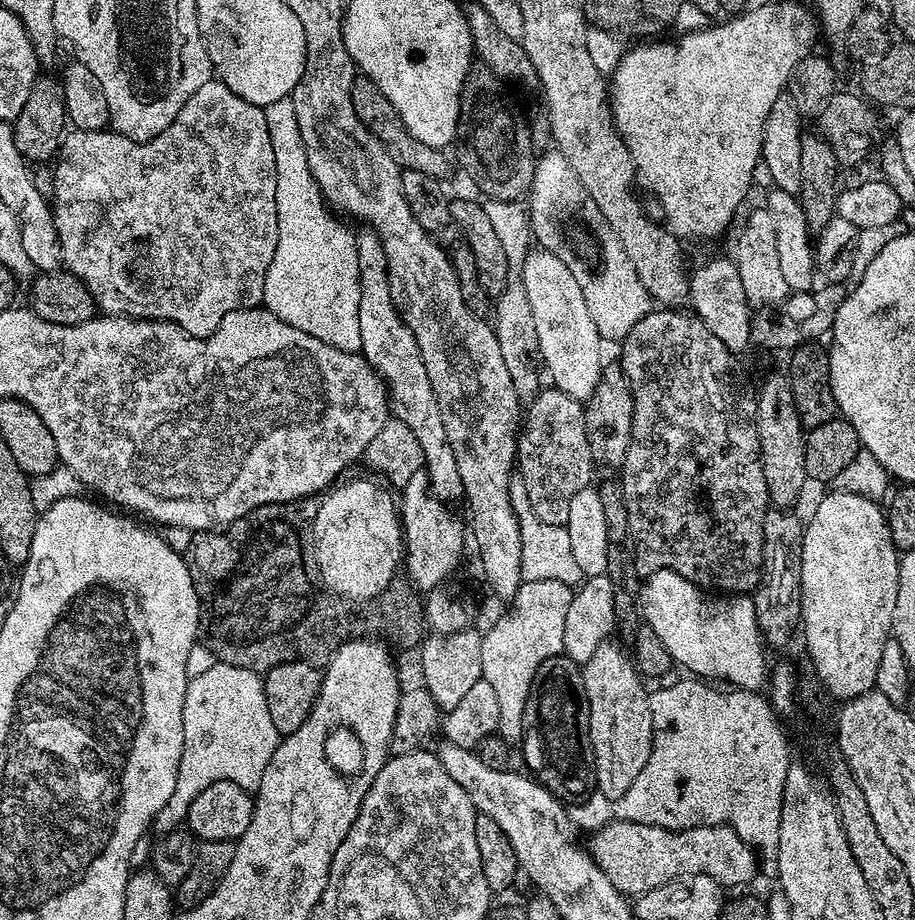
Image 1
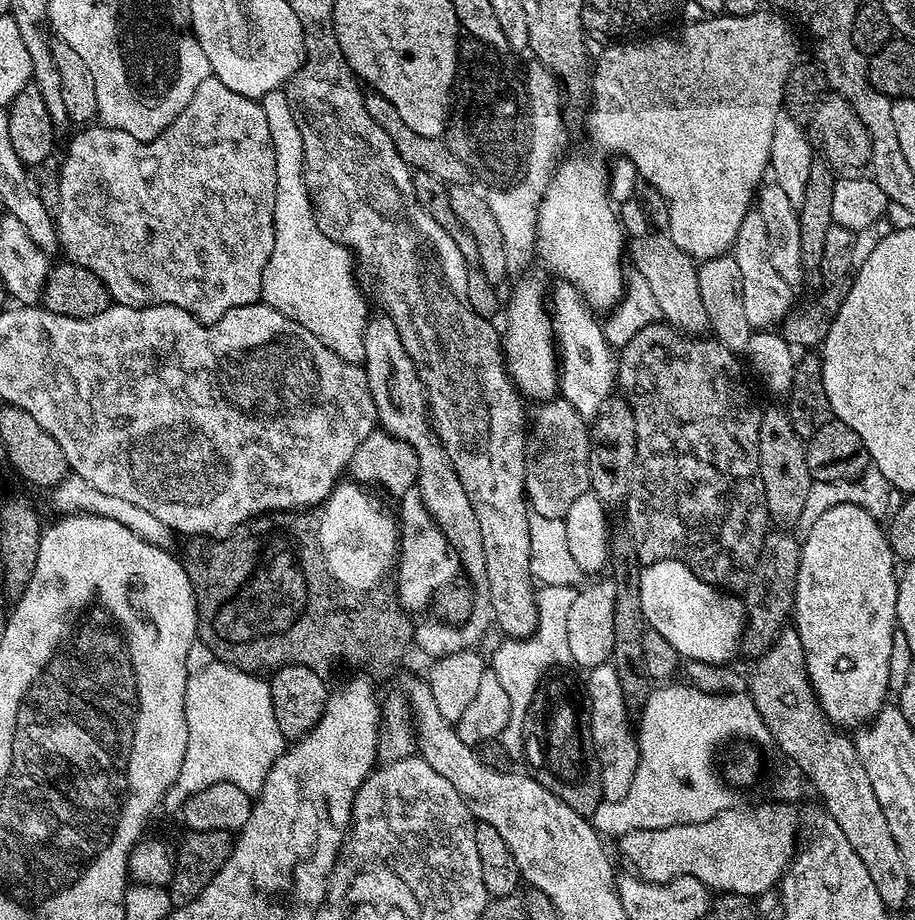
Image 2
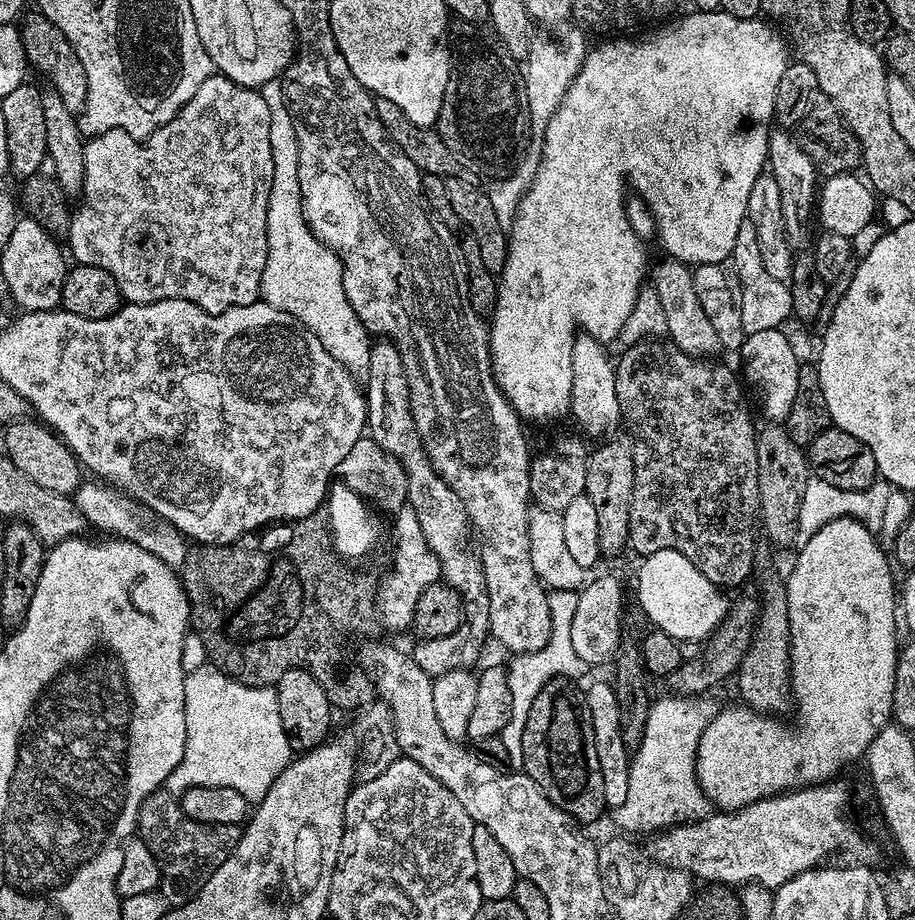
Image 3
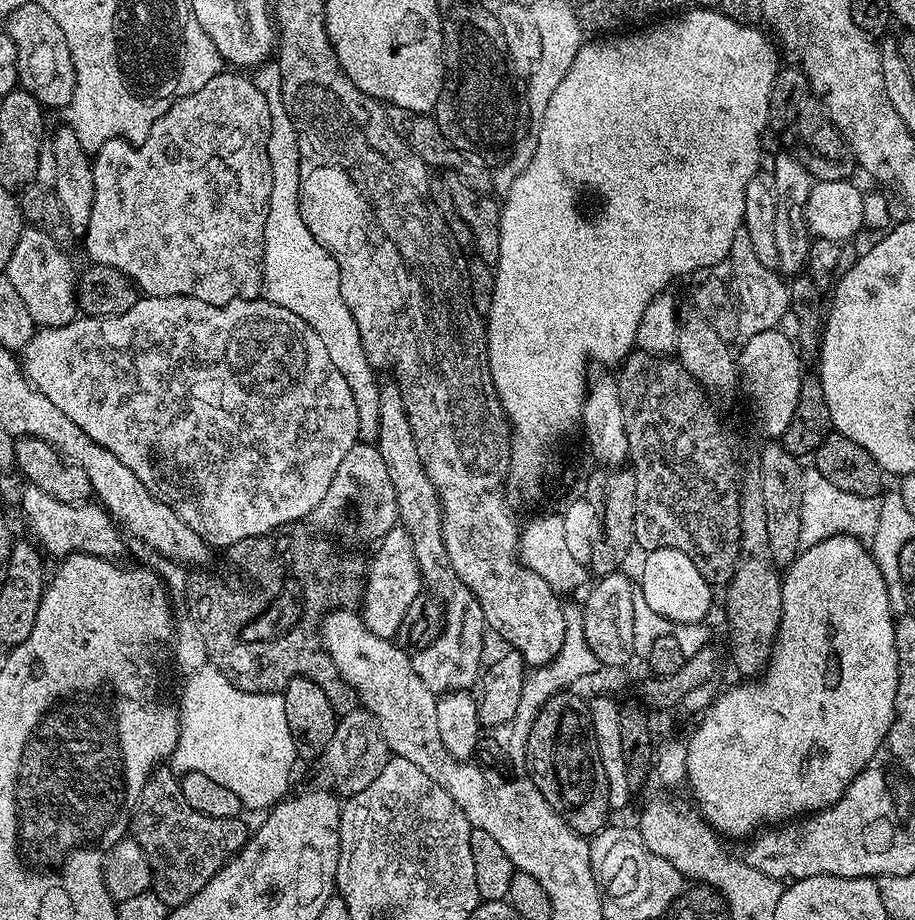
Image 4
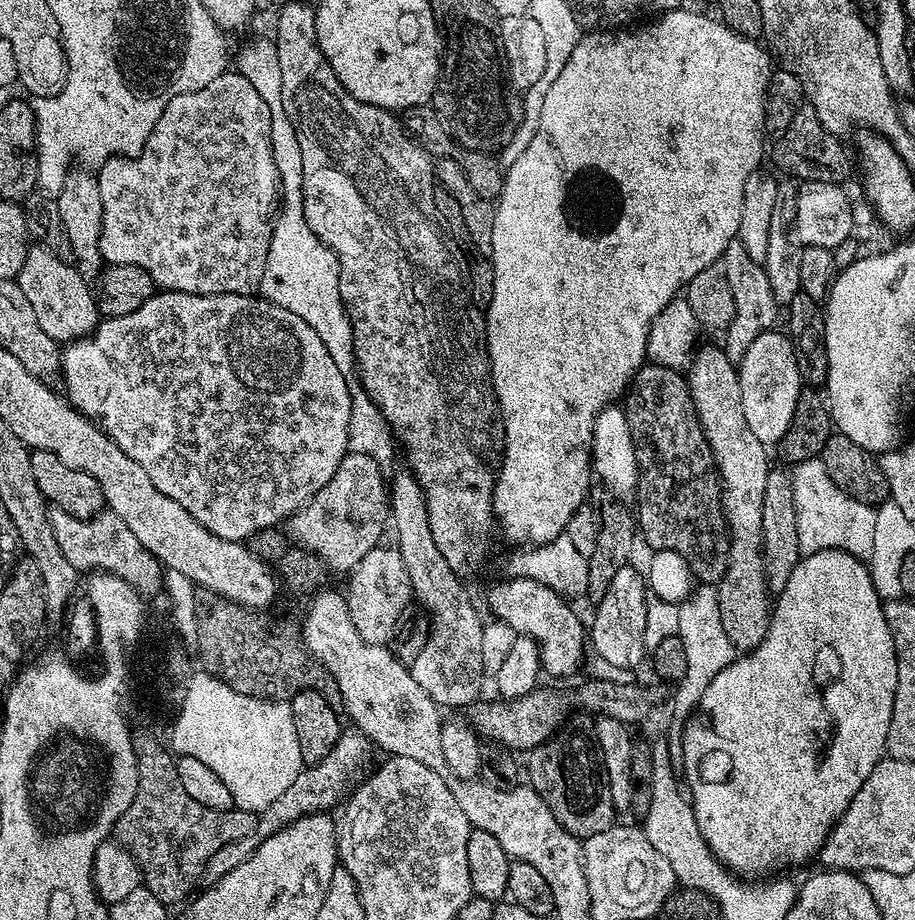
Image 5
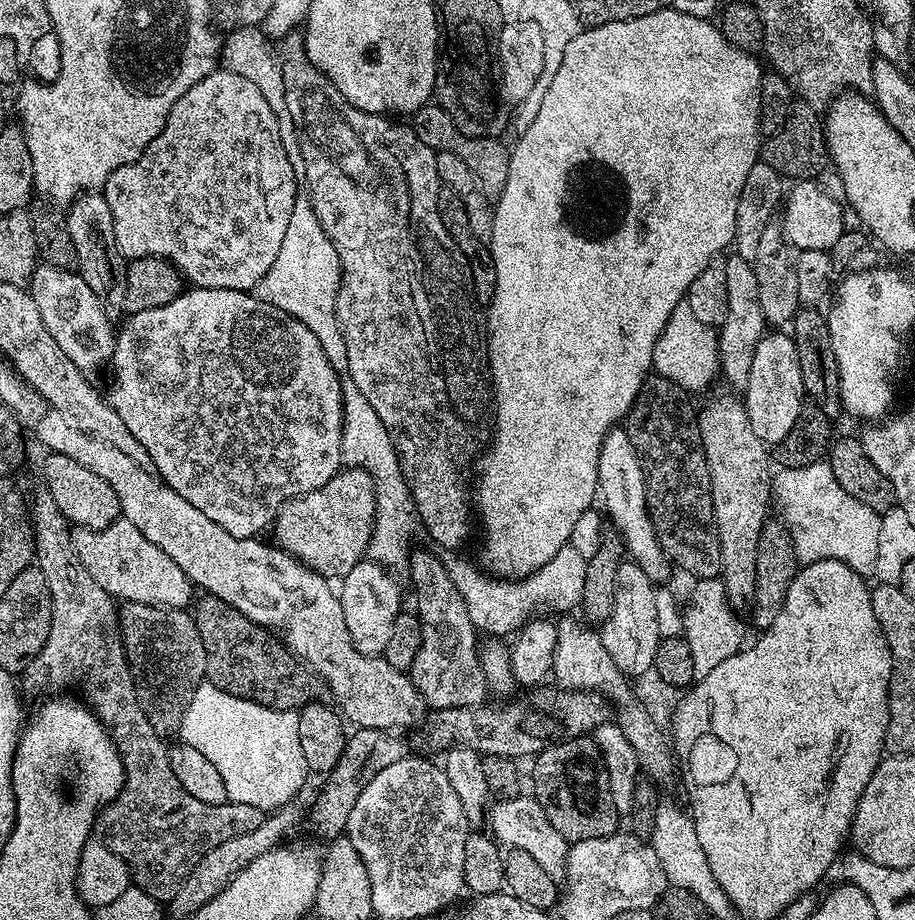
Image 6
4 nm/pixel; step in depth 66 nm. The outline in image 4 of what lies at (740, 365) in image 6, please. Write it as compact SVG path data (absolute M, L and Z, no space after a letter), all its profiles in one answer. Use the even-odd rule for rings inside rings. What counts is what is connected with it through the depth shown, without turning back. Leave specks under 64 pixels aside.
M744 227L738 230L738 234L734 234L734 243L730 245L730 254L728 260L732 266L732 281L736 287L736 300L740 303L738 310L738 337L741 341L754 338L754 334L762 334L771 328L779 329L781 327L780 319L789 315L788 307L788 284L782 279L779 271L762 266L762 262L758 262L754 246L750 243L750 234L746 234Z

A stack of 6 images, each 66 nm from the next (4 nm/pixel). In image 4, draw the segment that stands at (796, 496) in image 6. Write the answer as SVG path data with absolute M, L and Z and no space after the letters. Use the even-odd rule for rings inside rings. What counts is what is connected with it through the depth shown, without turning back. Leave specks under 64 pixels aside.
M815 466L804 468L802 478L802 506L800 507L801 549L814 546L831 536L853 536L861 542L871 542L878 526L880 502L874 496L859 496L846 490L838 490L834 482L822 478Z

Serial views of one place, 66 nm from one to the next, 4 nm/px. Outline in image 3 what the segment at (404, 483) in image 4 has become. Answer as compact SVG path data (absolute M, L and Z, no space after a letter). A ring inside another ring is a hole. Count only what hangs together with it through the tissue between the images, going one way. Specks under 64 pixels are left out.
M377 339L370 354L370 374L366 381L366 399L368 401L367 435L382 450L394 454L398 462L406 470L406 486L408 487L407 507L418 514L418 526L422 526L422 535L426 538L426 546L438 558L443 583L458 592L463 604L463 624L456 632L444 637L423 639L412 650L418 666L435 678L452 669L467 668L480 656L484 648L484 639L489 639L488 615L490 602L486 590L484 571L480 566L479 555L468 549L464 535L469 535L470 525L462 502L454 490L450 490L447 482L434 470L430 458L424 449L422 438L414 426L414 414L410 402L410 386L408 375L402 366L402 358L396 345L391 340Z

